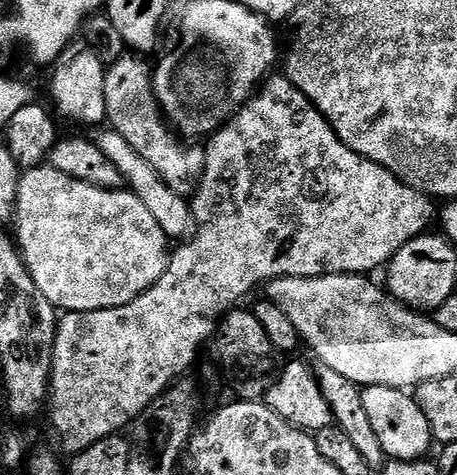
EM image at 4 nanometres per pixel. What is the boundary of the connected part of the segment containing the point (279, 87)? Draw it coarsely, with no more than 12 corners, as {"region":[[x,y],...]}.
{"region":[[274,73],[204,147],[192,234],[68,311],[67,456],[183,378],[254,286],[385,268],[436,203]]}

